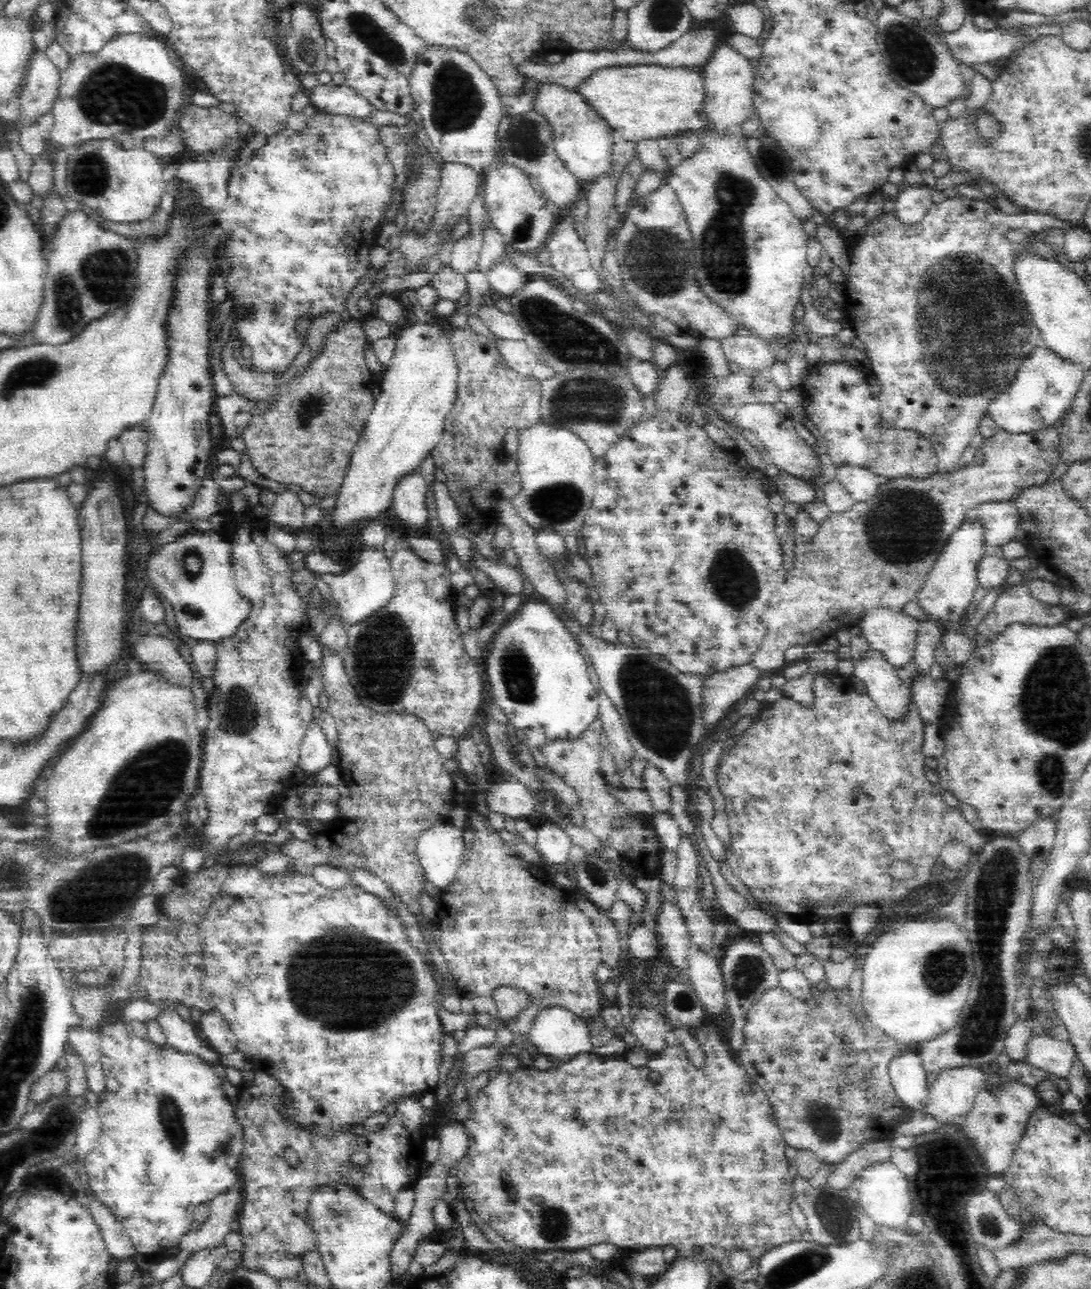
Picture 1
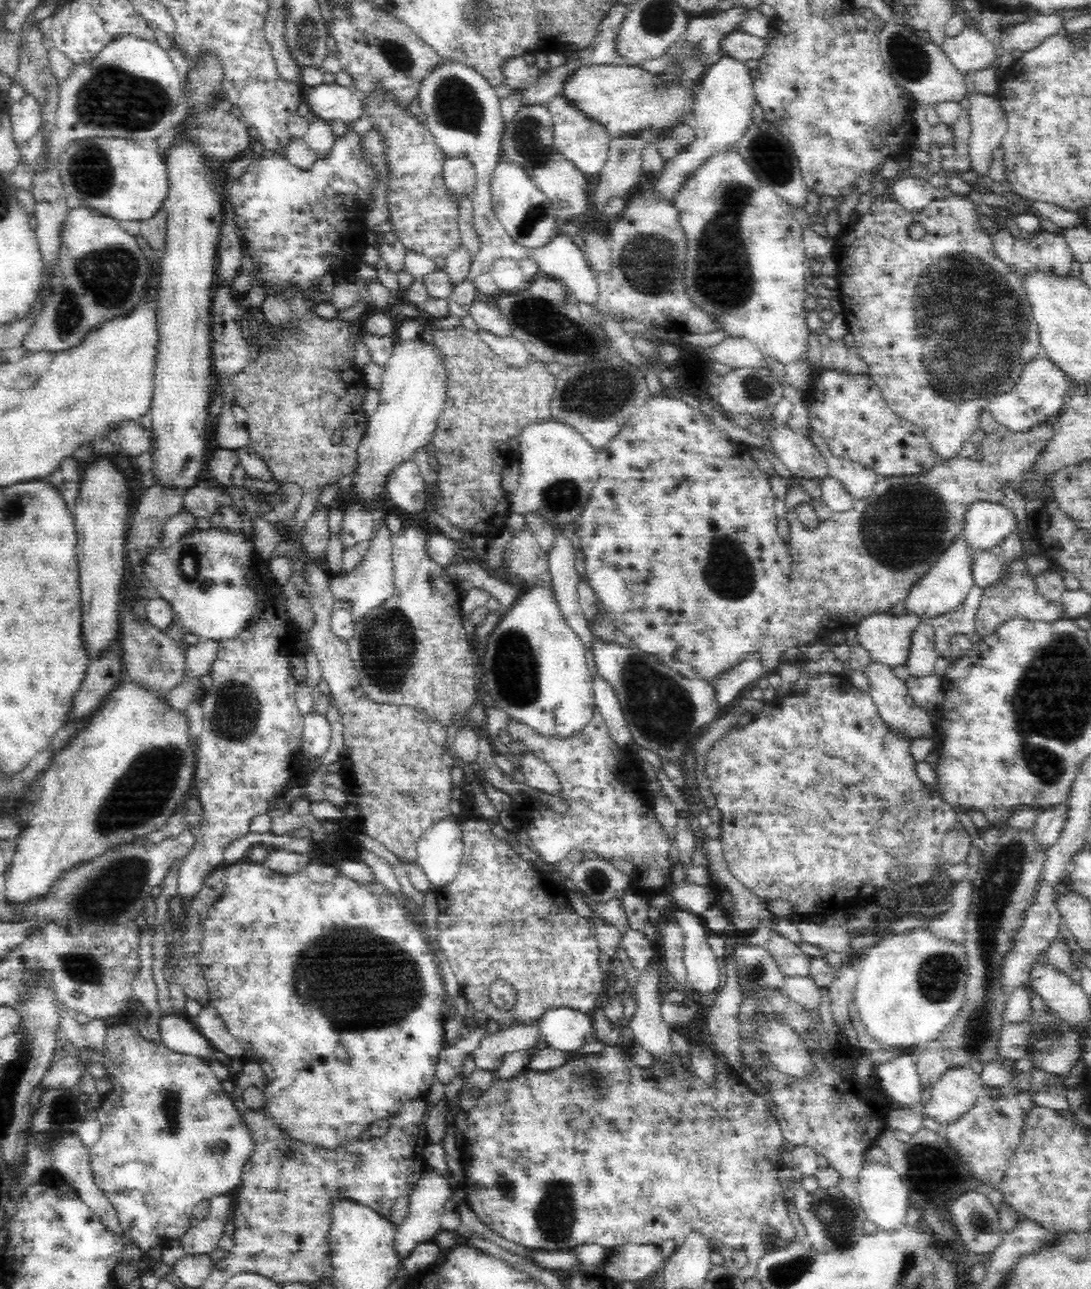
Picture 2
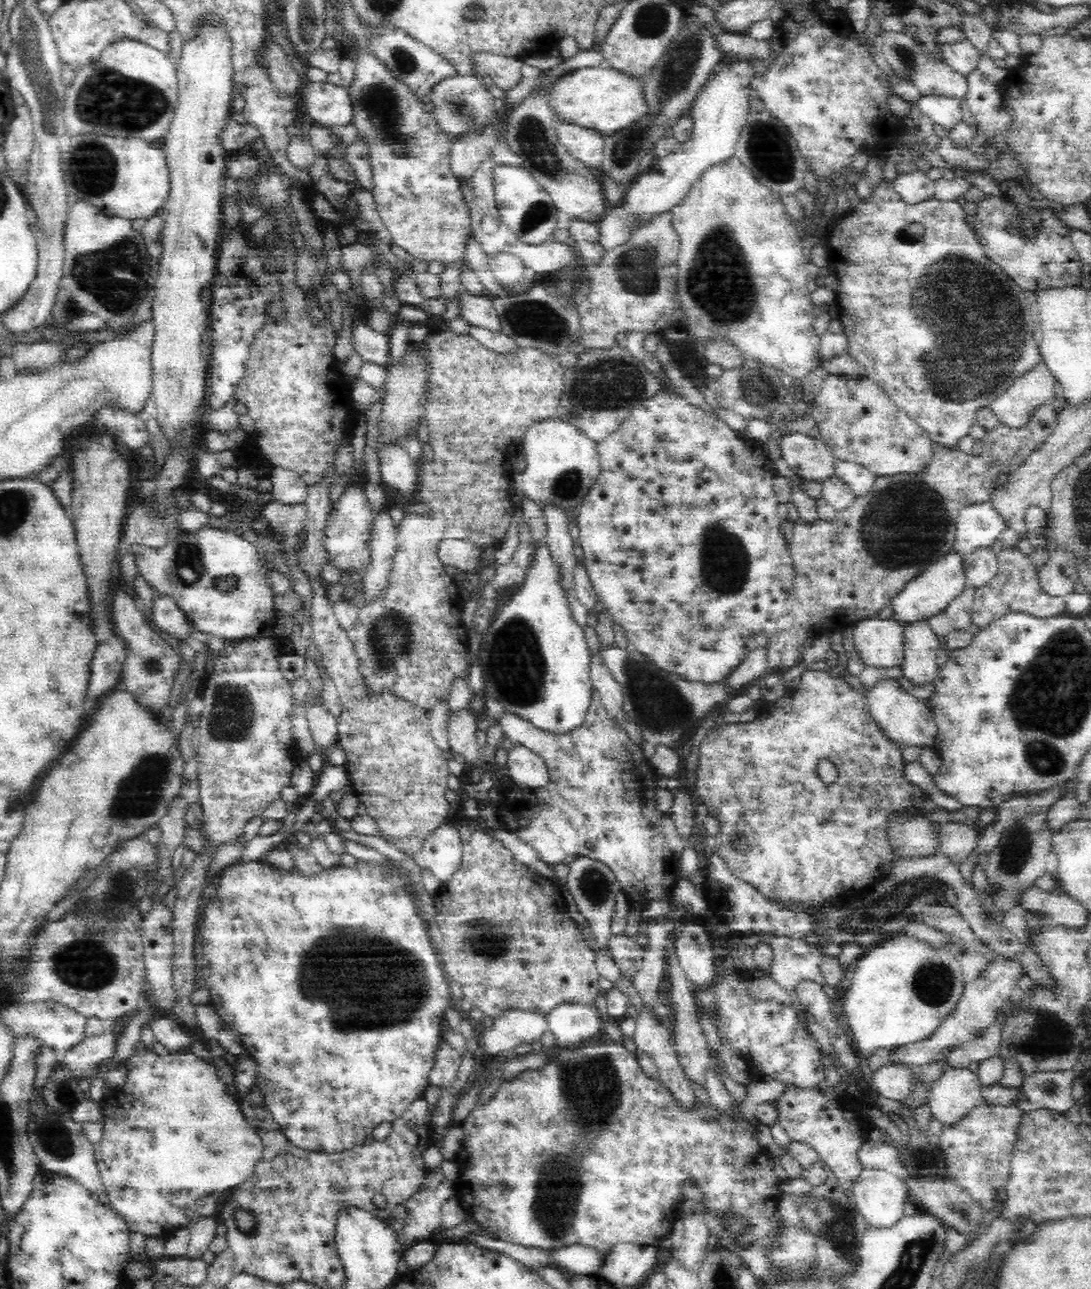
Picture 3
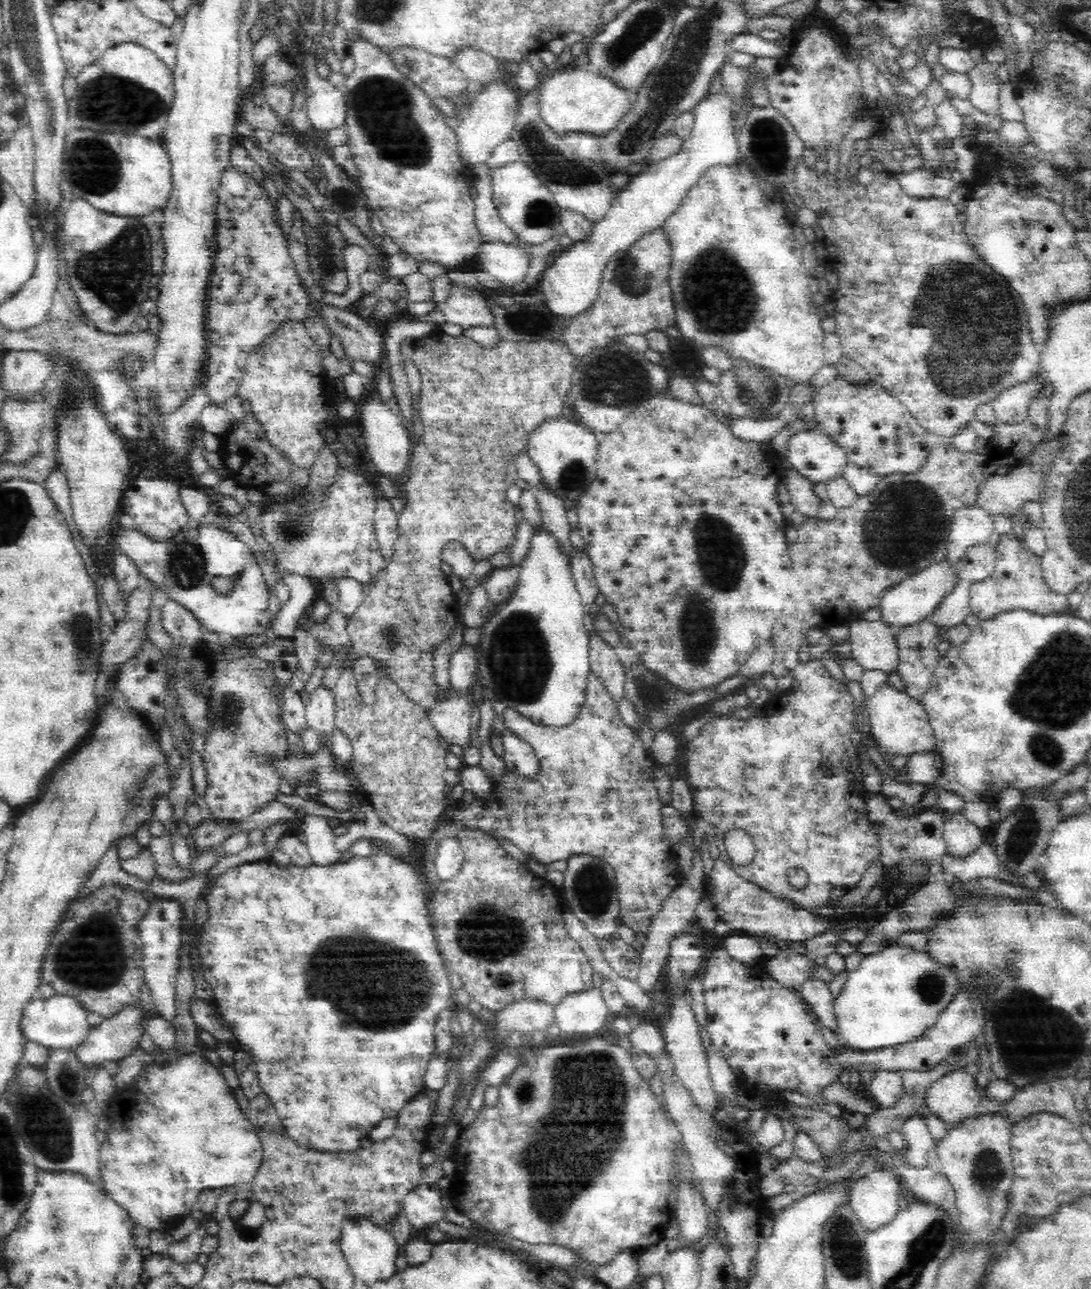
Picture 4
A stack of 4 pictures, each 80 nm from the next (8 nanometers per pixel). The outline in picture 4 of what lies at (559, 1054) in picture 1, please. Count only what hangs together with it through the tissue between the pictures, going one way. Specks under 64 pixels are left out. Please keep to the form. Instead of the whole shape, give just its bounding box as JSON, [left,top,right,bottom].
[552,988,608,1038]

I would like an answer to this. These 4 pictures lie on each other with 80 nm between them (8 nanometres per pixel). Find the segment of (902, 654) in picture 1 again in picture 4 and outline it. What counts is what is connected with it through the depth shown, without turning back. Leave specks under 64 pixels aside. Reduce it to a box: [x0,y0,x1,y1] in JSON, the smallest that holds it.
[847,618,899,671]

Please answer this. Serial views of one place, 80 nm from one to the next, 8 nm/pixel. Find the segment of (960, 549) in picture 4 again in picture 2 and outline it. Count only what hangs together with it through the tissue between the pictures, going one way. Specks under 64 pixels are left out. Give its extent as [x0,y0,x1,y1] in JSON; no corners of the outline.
[964,501,1018,550]

